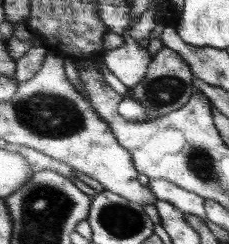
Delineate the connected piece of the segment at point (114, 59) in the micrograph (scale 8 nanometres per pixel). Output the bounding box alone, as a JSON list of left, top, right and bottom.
[103,40,152,87]

